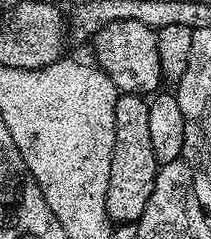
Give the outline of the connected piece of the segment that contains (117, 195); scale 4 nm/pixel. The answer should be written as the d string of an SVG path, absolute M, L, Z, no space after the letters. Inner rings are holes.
M120 93L114 107L114 155L112 156L110 187L106 193L106 211L116 223L139 221L150 195L154 191L158 166L154 146L150 144L150 111L148 101L138 93Z

